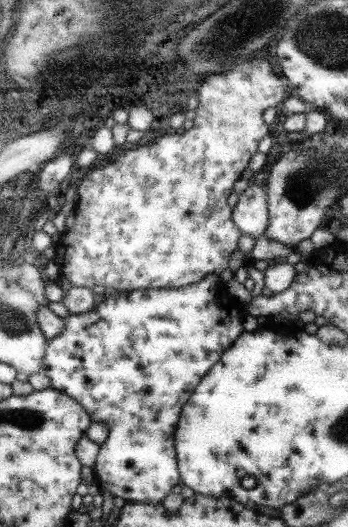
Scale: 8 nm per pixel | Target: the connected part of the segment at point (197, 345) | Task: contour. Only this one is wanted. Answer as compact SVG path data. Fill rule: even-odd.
M207 275L201 281L191 285L185 285L179 289L137 289L125 292L116 290L116 294L106 297L103 302L96 303L91 311L86 313L69 314L64 318L64 328L61 333L48 340L47 349L43 356L42 373L49 379L49 385L53 389L59 389L75 403L79 403L83 410L89 415L91 422L103 423L107 426L109 433L99 444L99 452L92 465L95 483L100 489L110 493L112 497L119 497L128 503L146 503L147 505L157 505L159 501L171 491L173 485L179 483L177 477L177 465L175 465L175 451L173 451L173 429L175 421L179 417L181 405L187 401L191 395L191 389L199 383L199 379L207 373L207 369L219 359L235 338L243 332L241 323L245 314L242 311L242 302L235 300L227 294L225 283L221 282L218 275Z

